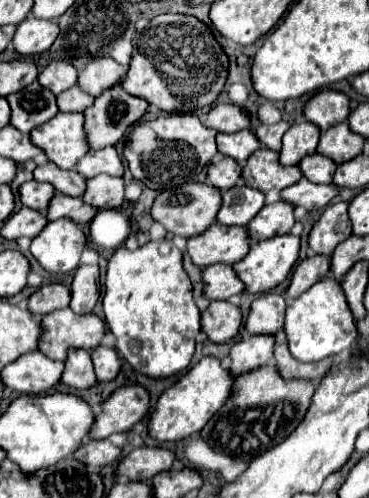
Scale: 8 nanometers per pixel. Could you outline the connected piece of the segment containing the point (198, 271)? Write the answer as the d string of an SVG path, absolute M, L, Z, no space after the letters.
M183 252L183 265L193 284L194 298L203 297L202 269L192 262L187 252Z

